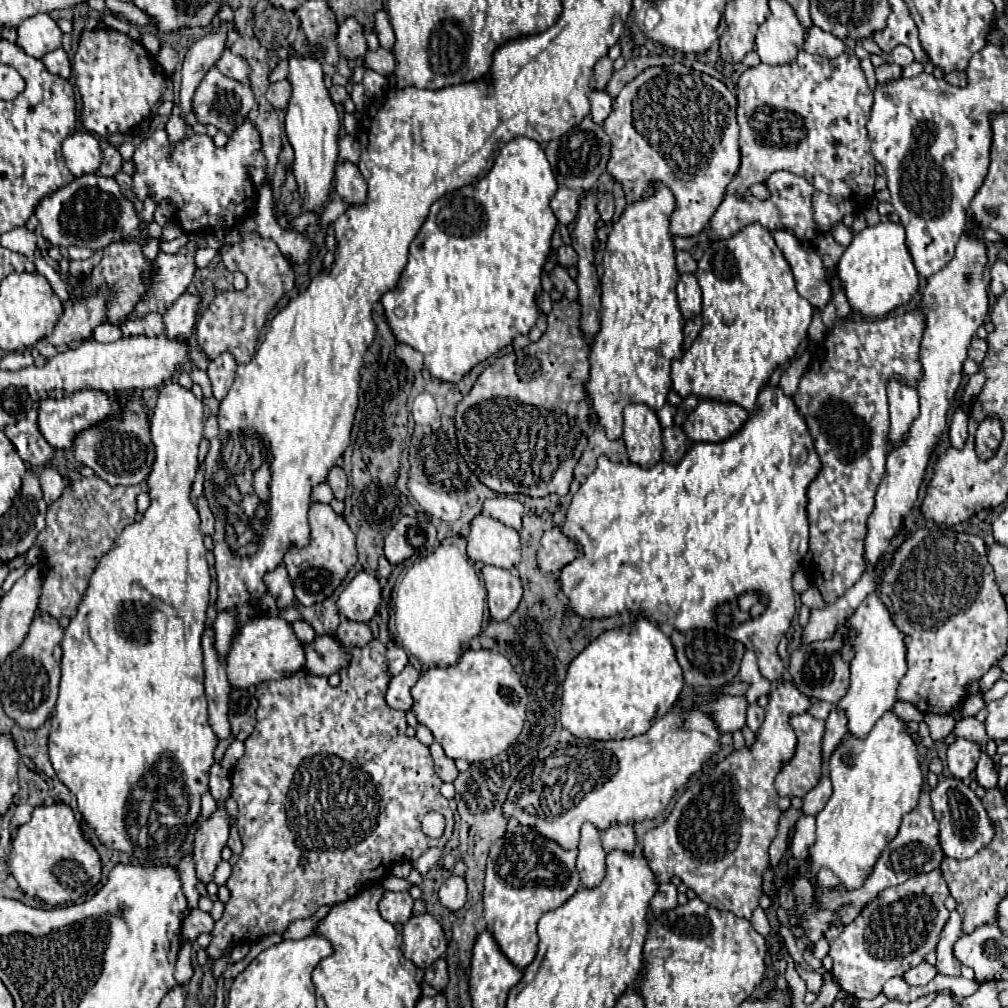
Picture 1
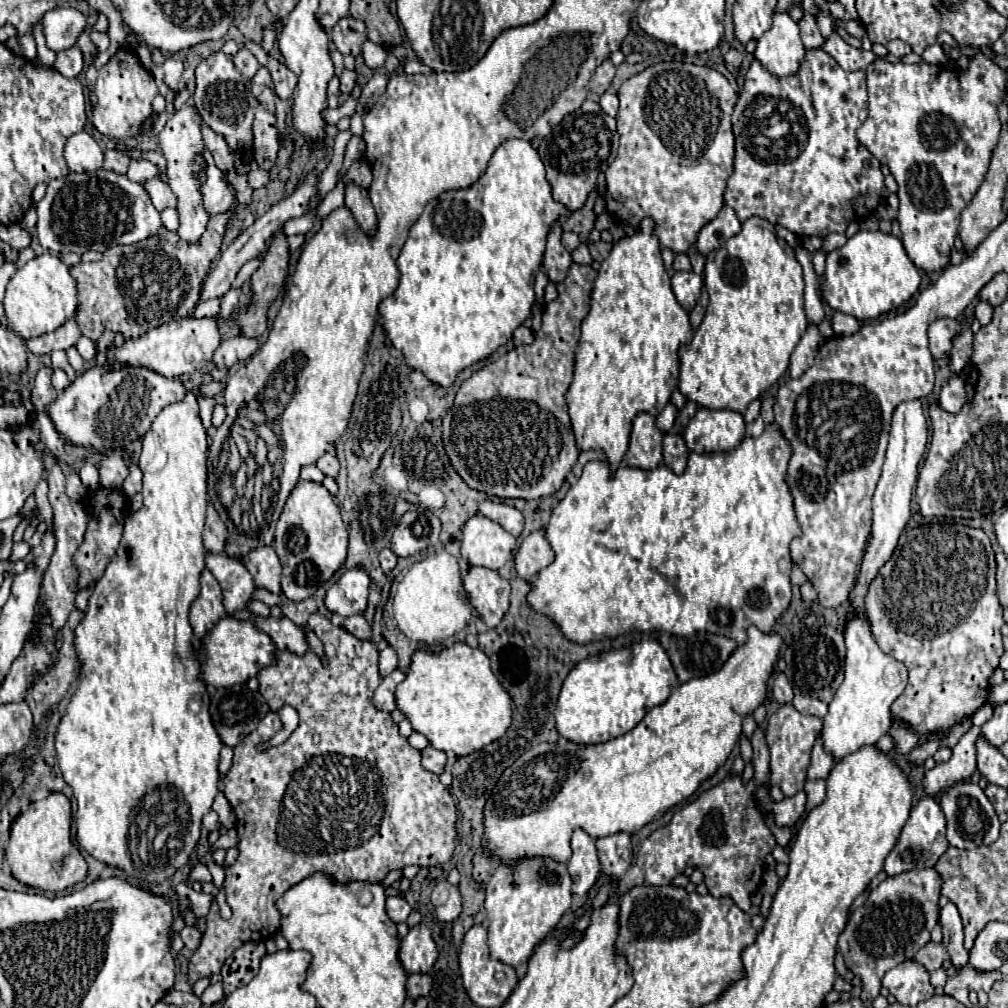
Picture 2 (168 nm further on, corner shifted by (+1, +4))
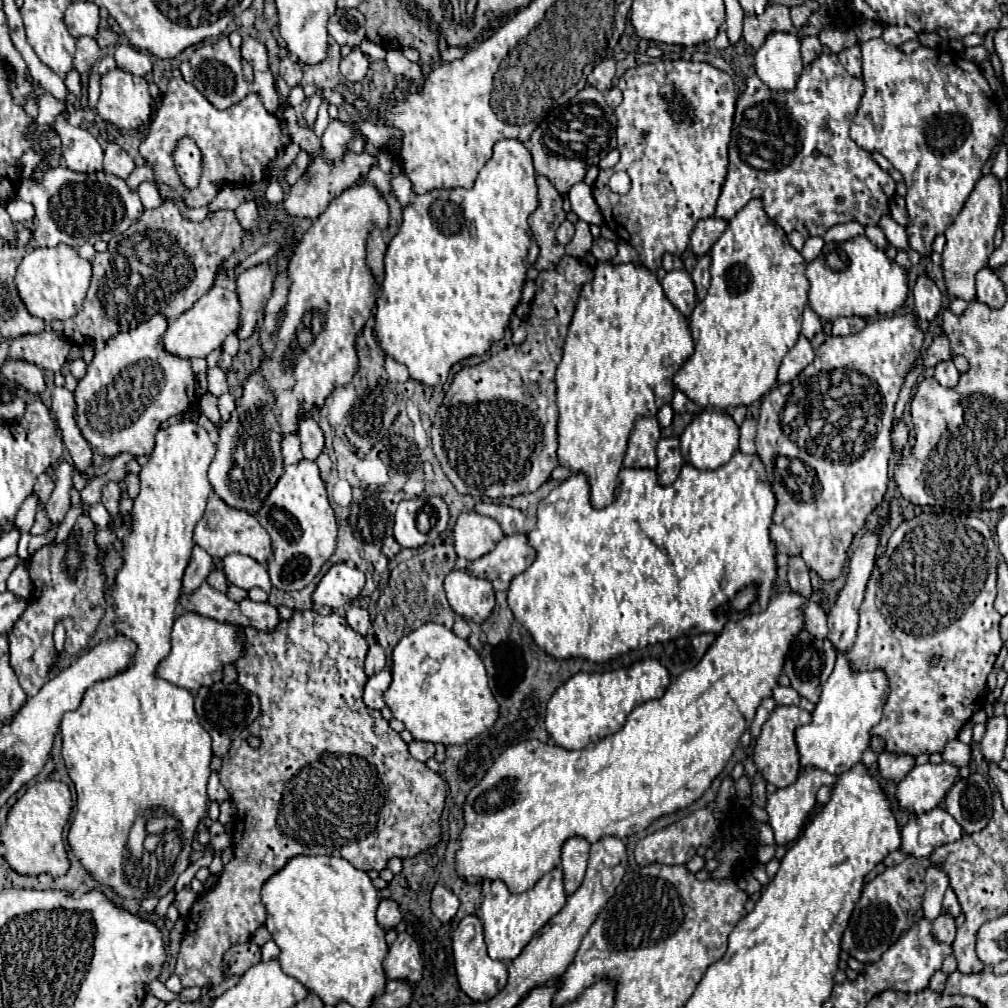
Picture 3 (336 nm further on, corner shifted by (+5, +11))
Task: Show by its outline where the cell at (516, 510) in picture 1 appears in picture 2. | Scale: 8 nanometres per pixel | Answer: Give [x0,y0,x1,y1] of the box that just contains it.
[478,500,524,536]

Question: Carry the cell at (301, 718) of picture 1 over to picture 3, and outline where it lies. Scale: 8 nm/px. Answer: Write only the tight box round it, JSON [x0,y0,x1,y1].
[174,611,446,987]

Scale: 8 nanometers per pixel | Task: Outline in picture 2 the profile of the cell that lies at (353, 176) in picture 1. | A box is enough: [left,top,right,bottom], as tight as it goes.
[346,184,378,236]

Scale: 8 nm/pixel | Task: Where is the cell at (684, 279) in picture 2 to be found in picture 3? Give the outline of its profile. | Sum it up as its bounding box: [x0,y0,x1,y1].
[662,271,696,317]

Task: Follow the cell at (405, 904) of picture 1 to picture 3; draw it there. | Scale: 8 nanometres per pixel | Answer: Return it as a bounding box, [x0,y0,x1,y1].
[378,899,402,929]

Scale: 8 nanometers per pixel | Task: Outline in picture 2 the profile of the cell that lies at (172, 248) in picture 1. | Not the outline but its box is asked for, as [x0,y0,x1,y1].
[36,170,162,254]

